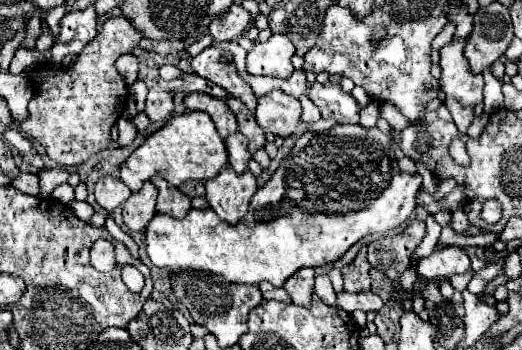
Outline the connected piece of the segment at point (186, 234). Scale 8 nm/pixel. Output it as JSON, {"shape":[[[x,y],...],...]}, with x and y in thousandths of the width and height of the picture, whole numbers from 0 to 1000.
{"shape":[[[640,357],[636,369],[628,374],[617,374],[617,380],[602,380],[602,374],[586,374],[582,386],[571,391],[571,403],[563,409],[559,431],[552,449],[540,454],[544,466],[525,489],[525,500],[517,506],[517,517],[510,523],[510,534],[498,534],[490,563],[483,569],[483,631],[479,631],[479,614],[471,614],[460,637],[452,643],[441,643],[441,637],[429,637],[406,597],[364,597],[360,614],[352,626],[322,626],[322,614],[295,614],[276,660],[276,677],[280,677],[280,723],[287,734],[287,746],[307,763],[307,769],[318,769],[322,780],[337,780],[337,774],[398,774],[398,780],[410,780],[410,786],[421,786],[429,797],[437,797],[441,809],[502,809],[502,803],[513,803],[521,809],[525,820],[540,820],[544,803],[567,780],[575,763],[617,763],[625,751],[636,751],[644,746],[648,734],[655,734],[682,689],[690,689],[693,677],[701,671],[713,671],[713,666],[739,666],[739,660],[751,660],[759,654],[762,643],[770,643],[785,614],[789,603],[797,597],[797,557],[808,534],[808,506],[801,494],[785,500],[785,494],[774,494],[762,471],[759,471],[759,449],[755,449],[755,426],[751,426],[751,409],[747,409],[747,386],[732,380],[724,363],[713,363],[713,369],[701,369],[693,357]]]}

